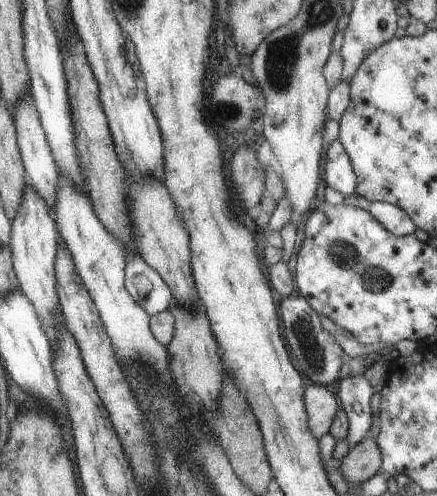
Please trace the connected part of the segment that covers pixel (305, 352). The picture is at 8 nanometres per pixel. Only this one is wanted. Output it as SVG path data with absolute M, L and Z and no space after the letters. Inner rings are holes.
M290 294L280 302L280 319L284 325L286 341L290 347L290 355L296 359L297 369L314 384L334 384L340 379L339 371L346 358L346 354L338 341L322 326L320 314L310 307L308 300L300 294L297 297Z

